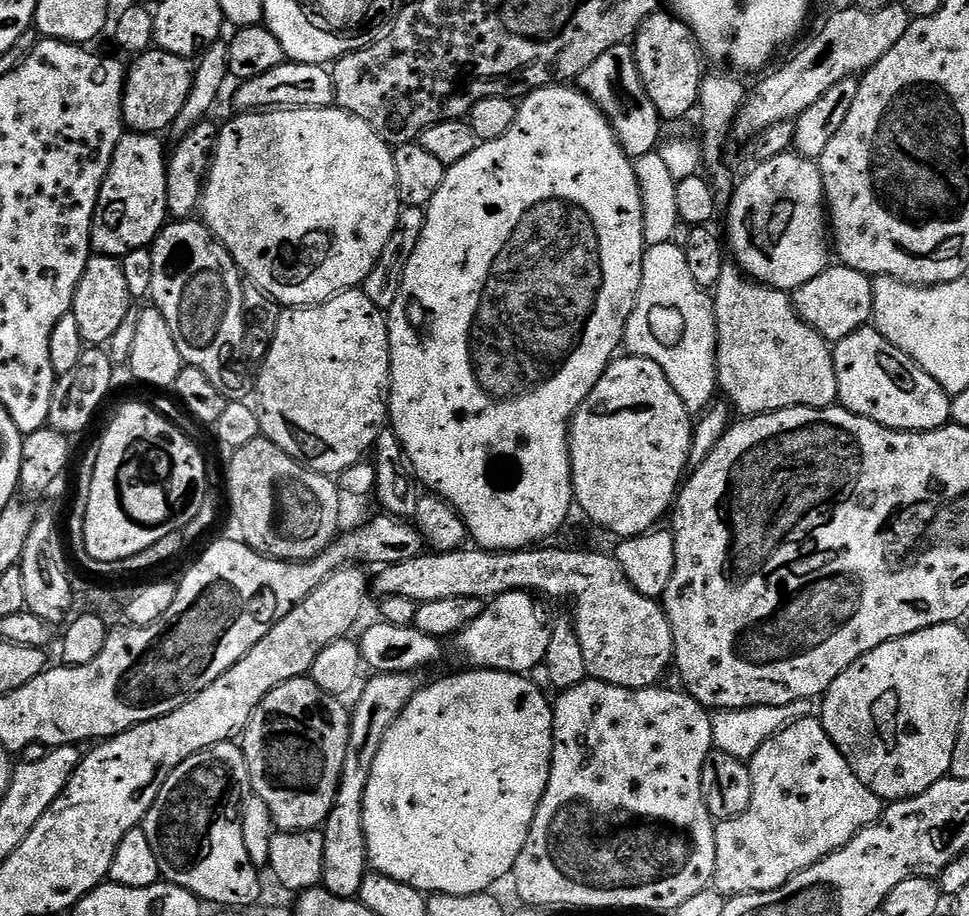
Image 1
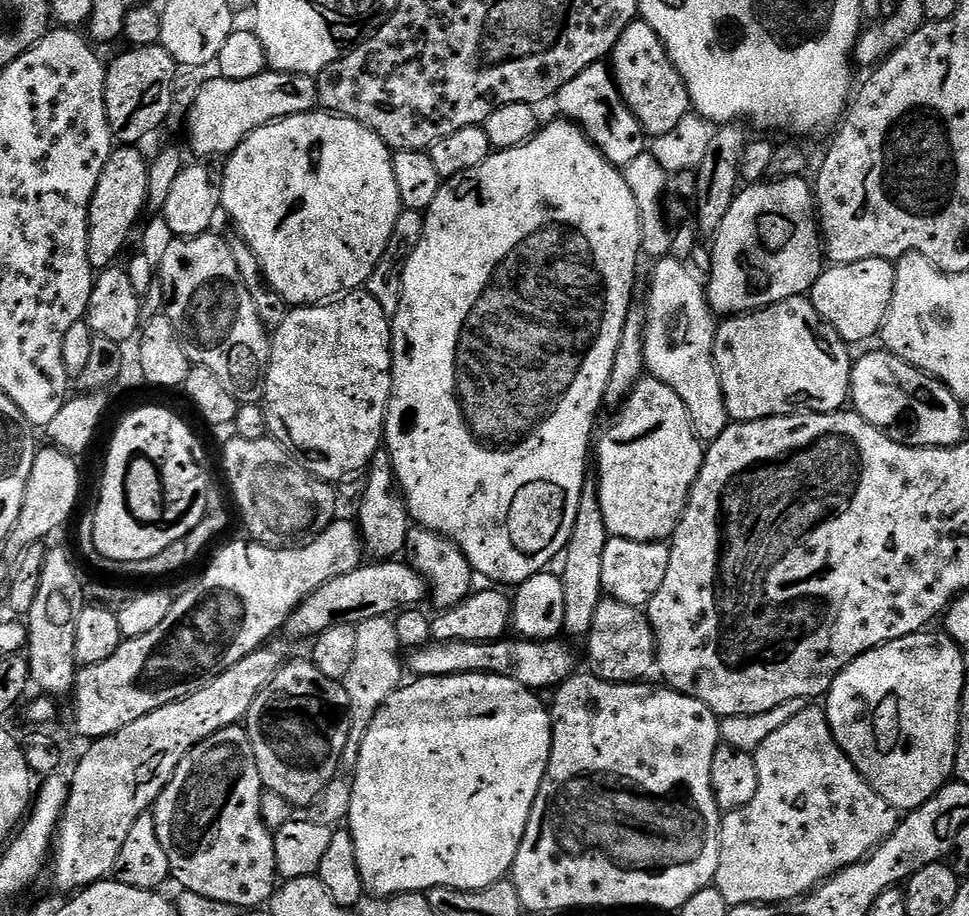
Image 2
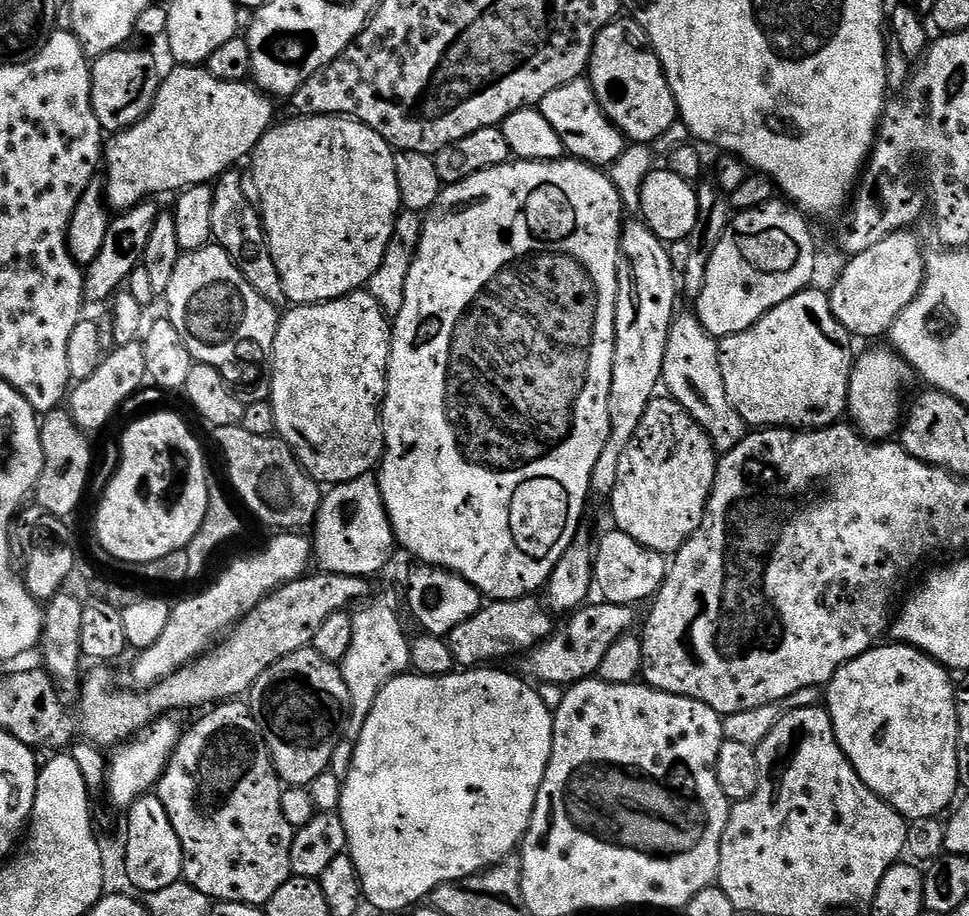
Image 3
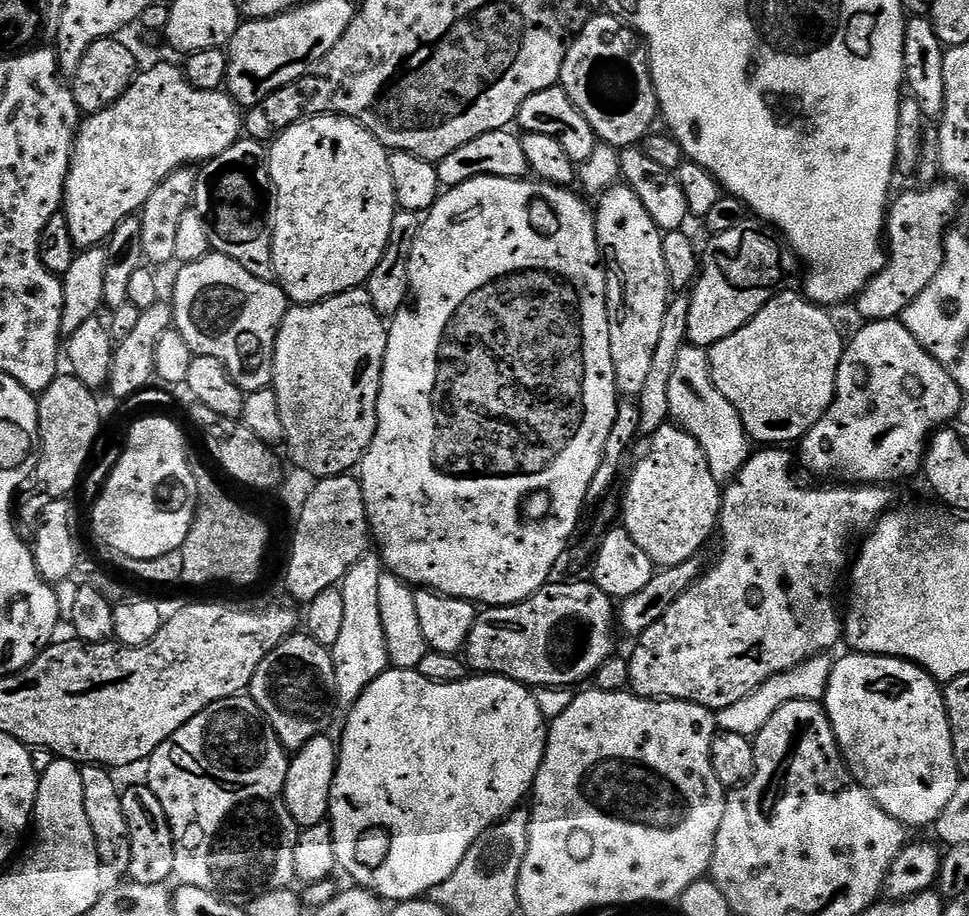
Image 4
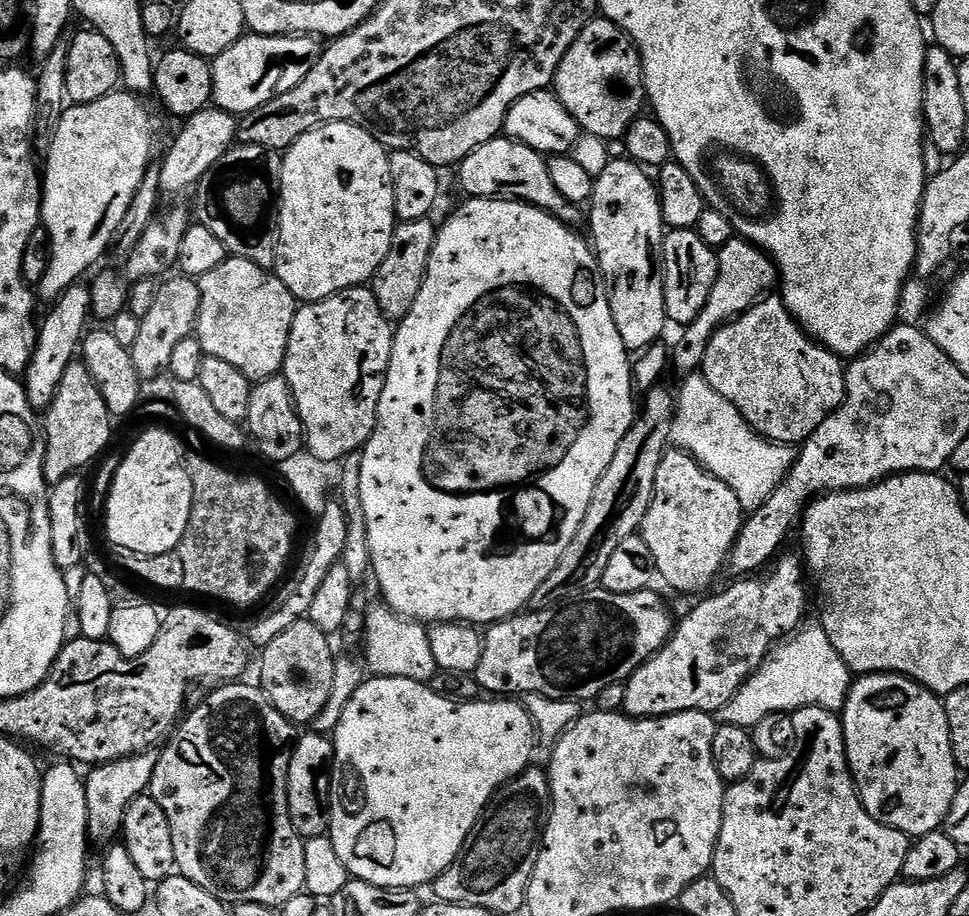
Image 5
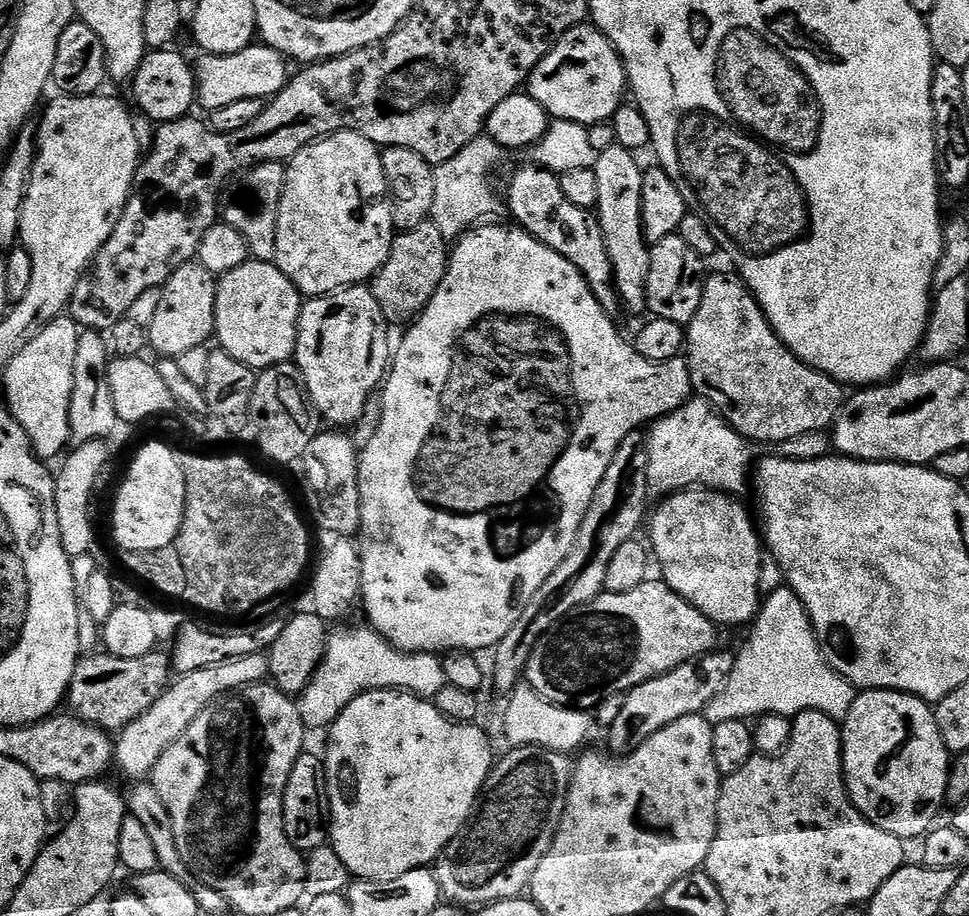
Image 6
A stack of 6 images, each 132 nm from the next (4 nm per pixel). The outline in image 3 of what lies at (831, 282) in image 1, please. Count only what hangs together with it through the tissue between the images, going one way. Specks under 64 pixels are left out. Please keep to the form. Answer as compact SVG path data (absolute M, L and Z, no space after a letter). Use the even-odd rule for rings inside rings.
M901 230L884 236L880 242L874 242L870 250L862 250L857 256L851 257L848 265L840 272L836 285L828 292L828 301L832 307L834 318L838 318L840 325L853 337L880 336L889 331L892 323L914 302L918 290L924 284L925 249L920 249L920 240L912 230Z

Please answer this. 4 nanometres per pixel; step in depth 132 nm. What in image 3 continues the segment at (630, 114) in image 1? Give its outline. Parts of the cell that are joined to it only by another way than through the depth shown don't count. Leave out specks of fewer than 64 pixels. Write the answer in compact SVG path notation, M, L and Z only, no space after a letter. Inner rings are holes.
M581 78L566 86L558 86L558 90L550 90L546 98L542 98L538 110L550 126L554 126L558 138L562 138L564 151L571 159L582 160L594 168L607 169L624 153L626 141L610 117L601 110L592 85Z

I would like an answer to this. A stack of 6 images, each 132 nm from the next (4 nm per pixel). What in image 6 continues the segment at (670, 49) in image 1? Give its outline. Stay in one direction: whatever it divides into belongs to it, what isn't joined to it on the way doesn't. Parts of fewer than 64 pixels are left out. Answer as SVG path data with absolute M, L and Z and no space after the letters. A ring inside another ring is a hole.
M591 23L577 24L534 66L528 75L527 95L534 98L552 120L569 120L591 126L611 121L625 103L624 63L616 48Z

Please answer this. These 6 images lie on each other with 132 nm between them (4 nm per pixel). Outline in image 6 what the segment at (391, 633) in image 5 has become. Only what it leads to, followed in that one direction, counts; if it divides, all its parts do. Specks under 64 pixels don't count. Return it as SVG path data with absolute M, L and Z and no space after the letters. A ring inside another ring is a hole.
M370 626L364 628L344 628L341 632L333 631L328 637L328 649L322 662L299 693L298 703L305 729L327 729L346 710L354 698L363 692L408 692L411 696L434 698L438 690L446 684L444 662L436 654L417 654L401 652L378 635Z

